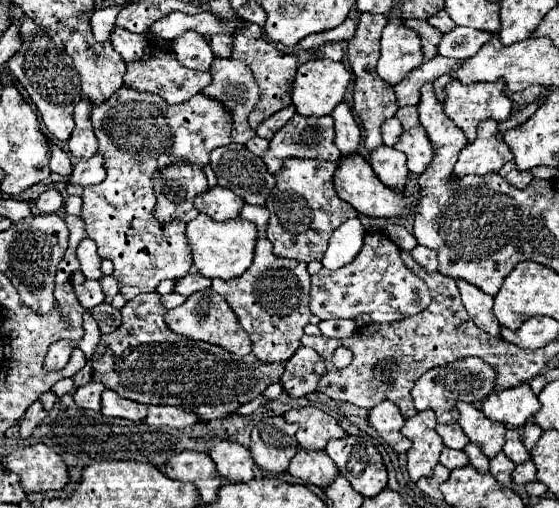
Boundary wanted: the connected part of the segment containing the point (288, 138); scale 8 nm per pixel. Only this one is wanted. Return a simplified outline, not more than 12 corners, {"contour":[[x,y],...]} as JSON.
{"contour":[[295,113],[271,139],[269,173],[285,159],[339,161],[333,117]]}

